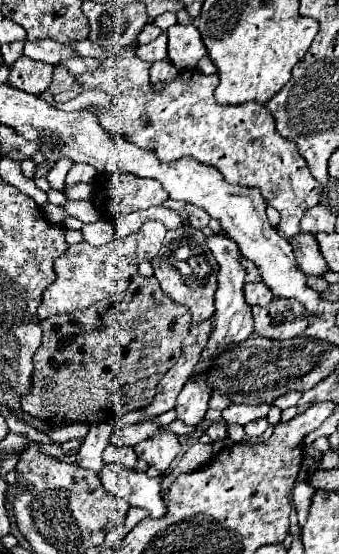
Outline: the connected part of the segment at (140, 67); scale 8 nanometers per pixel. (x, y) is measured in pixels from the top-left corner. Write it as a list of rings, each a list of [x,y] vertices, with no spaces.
[[[135,47],[119,51],[115,57],[101,61],[101,67],[83,75],[75,77],[79,87],[93,87],[109,93],[111,99],[111,115],[107,115],[107,107],[97,107],[97,117],[101,127],[107,133],[121,133],[127,141],[153,149],[165,161],[173,161],[179,157],[195,157],[199,163],[215,167],[229,183],[255,187],[261,191],[265,203],[281,213],[281,221],[277,225],[279,231],[285,233],[287,239],[293,239],[299,233],[299,221],[303,219],[305,211],[319,203],[319,183],[309,173],[309,167],[303,157],[297,155],[297,147],[283,139],[275,131],[275,121],[271,119],[267,107],[259,107],[259,103],[243,103],[243,107],[223,107],[215,103],[213,89],[219,85],[217,75],[203,75],[197,69],[177,73],[175,79],[165,83],[161,89],[149,81],[149,63],[139,61],[135,57]]]

